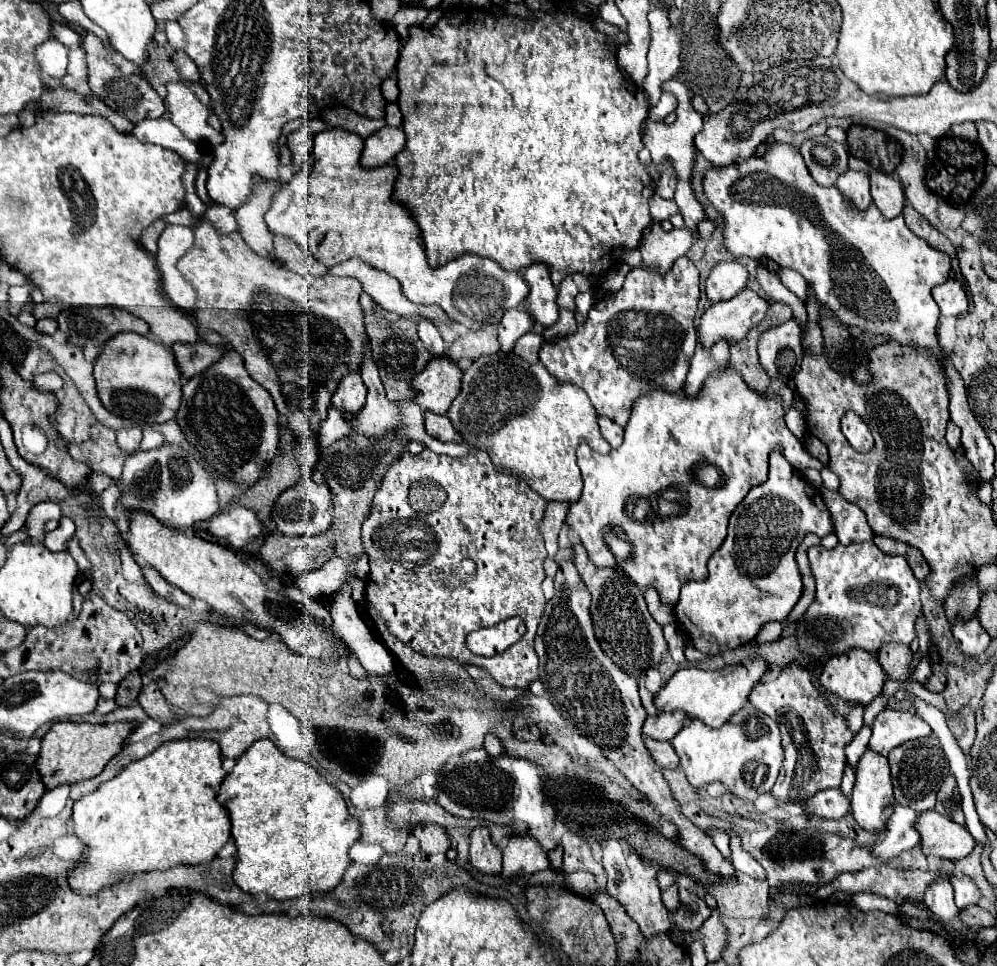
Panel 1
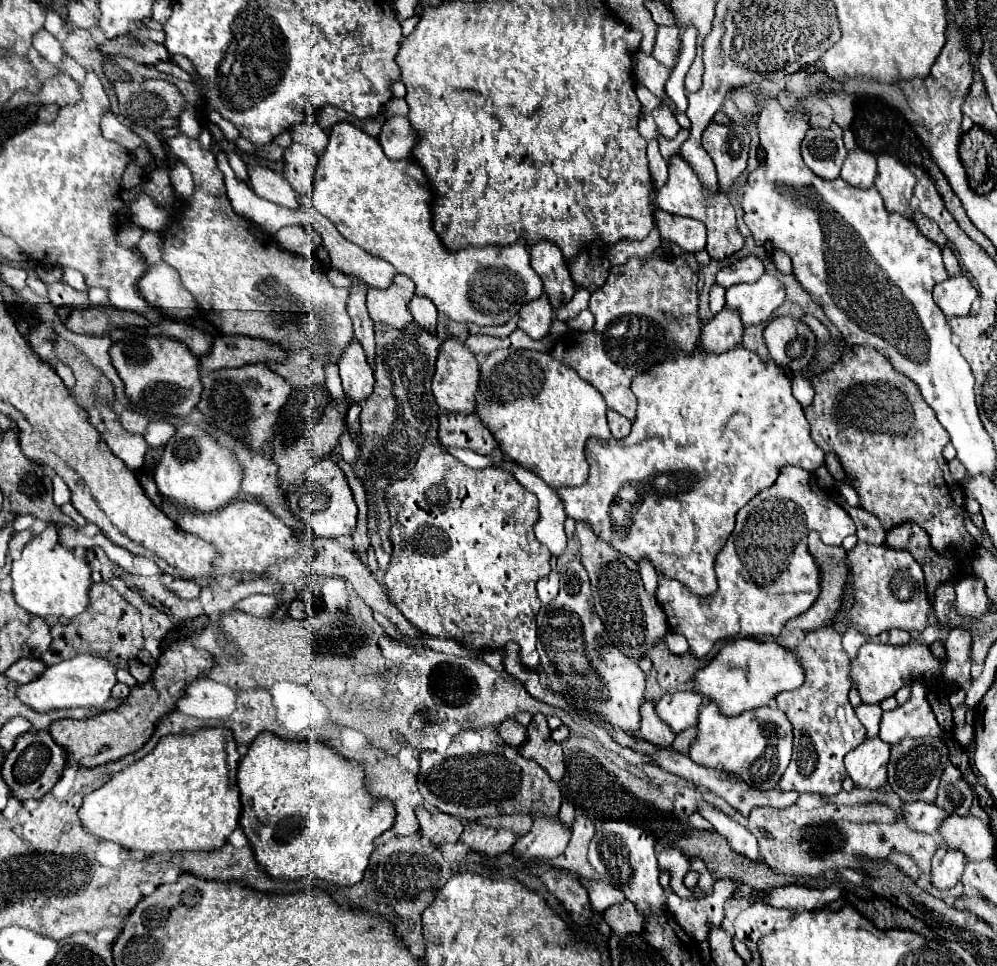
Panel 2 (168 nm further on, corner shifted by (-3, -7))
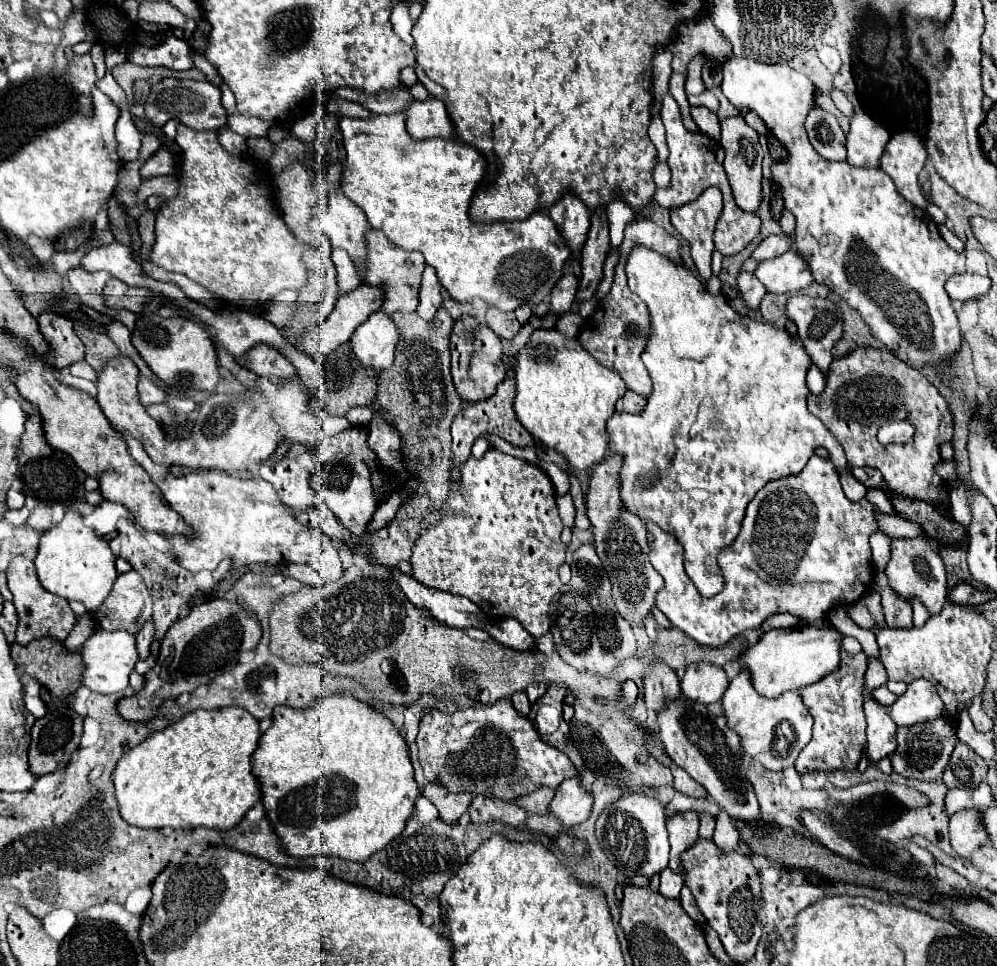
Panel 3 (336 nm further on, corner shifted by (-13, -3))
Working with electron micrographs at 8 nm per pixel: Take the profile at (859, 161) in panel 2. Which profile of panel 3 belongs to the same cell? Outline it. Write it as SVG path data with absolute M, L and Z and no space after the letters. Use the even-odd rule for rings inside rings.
M862 105L854 107L848 131L848 159L858 167L878 167L890 133L886 125L876 121Z

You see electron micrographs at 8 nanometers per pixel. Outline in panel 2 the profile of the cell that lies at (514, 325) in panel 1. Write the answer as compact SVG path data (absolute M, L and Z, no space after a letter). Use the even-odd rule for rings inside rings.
M542 295L536 301L530 301L520 309L520 319L518 319L518 329L522 329L528 337L532 339L544 339L550 329L554 309L548 305L548 297Z

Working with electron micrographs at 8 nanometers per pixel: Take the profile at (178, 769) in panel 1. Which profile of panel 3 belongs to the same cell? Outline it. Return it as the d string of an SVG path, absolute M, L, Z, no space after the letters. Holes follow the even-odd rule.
M232 705L232 707L220 707L220 709L196 709L186 713L182 719L170 723L166 729L162 731L154 731L150 733L150 737L146 737L140 745L136 745L134 749L126 751L124 757L118 761L118 767L114 769L114 785L116 785L116 799L120 805L120 813L122 817L136 827L142 829L182 829L182 827L212 827L212 829L232 829L234 825L238 825L246 811L260 801L262 793L260 793L260 781L256 779L256 775L252 773L252 753L258 747L258 739L260 739L260 727L256 717L252 717L244 707Z

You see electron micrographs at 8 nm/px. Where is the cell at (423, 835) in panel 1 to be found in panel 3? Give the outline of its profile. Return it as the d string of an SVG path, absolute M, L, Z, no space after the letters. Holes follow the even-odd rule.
M428 783L424 787L422 795L428 797L436 805L440 817L450 823L458 821L468 811L468 805L472 799L470 793L452 793L440 783Z

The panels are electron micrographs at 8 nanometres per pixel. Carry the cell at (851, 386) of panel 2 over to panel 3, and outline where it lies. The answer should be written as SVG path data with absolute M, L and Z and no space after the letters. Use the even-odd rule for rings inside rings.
M856 347L852 353L834 359L826 375L826 389L806 399L810 413L820 417L842 445L850 467L874 467L884 475L892 491L934 501L948 513L948 485L934 473L934 465L942 461L938 445L952 439L954 425L948 403L920 371L888 351ZM902 419L912 419L916 427L914 439L904 445L882 445L876 439L878 429L888 421Z

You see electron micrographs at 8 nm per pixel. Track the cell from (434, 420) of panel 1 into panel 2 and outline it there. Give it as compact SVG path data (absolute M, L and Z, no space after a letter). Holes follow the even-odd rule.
M446 413L440 415L438 423L438 439L446 447L462 447L478 455L492 455L496 451L492 433L488 433L488 429L476 421L476 415Z

